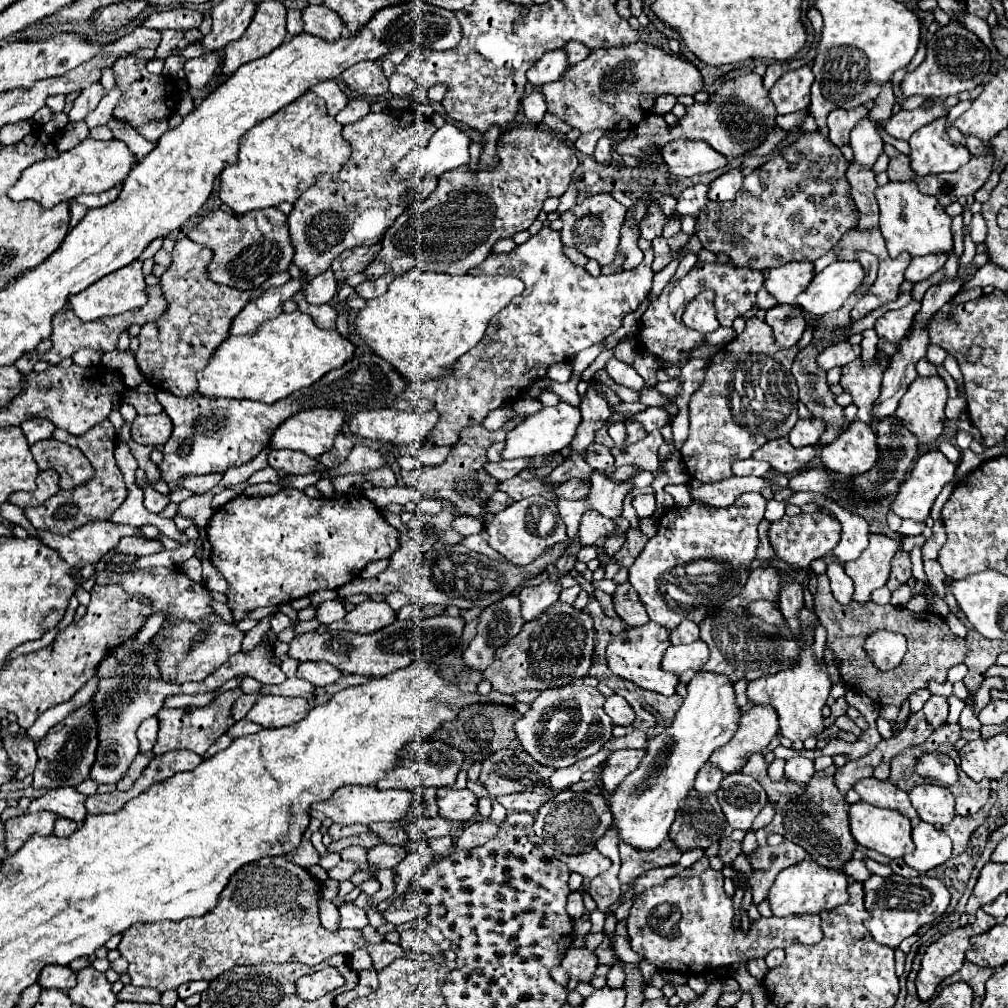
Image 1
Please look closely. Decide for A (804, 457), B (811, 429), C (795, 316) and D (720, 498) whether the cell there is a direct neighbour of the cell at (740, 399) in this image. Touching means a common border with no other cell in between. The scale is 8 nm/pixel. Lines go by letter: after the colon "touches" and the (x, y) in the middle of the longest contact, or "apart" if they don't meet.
A: touches (766, 442)
B: touches (793, 426)
C: touches (774, 338)
D: touches (719, 480)

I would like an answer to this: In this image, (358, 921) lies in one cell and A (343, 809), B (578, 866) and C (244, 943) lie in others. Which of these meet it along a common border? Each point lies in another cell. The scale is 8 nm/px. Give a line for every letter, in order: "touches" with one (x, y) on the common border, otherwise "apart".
A: apart
B: apart
C: touches (350, 928)

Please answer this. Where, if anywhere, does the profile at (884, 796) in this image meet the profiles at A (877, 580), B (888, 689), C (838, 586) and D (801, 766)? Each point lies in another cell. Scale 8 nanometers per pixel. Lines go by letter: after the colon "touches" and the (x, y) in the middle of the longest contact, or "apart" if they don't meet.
A: apart
B: apart
C: apart
D: apart

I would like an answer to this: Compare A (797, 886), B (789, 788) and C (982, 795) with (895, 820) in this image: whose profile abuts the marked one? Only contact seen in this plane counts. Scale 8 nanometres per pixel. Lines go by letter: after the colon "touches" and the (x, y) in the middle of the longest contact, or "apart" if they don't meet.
A: apart
B: touches (848, 819)
C: apart

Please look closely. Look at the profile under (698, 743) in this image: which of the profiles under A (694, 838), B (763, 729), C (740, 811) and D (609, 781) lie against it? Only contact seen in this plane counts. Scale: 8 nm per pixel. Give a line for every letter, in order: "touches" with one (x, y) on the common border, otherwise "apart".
A: touches (677, 810)
B: touches (729, 740)
C: apart
D: touches (629, 772)

